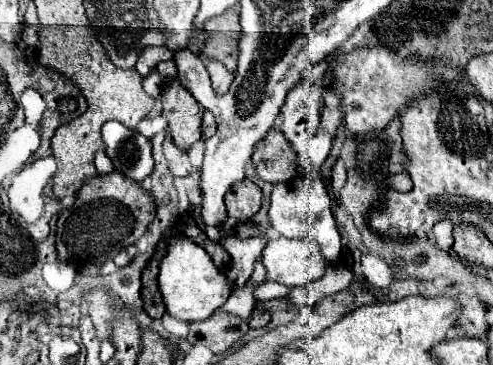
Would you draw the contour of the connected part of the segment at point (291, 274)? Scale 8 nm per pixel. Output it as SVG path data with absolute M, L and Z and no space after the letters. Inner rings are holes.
M279 237L267 243L263 251L267 279L287 287L297 287L319 279L329 261L323 257L315 239Z

